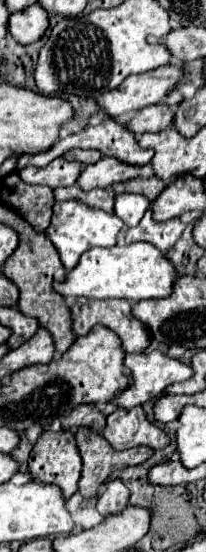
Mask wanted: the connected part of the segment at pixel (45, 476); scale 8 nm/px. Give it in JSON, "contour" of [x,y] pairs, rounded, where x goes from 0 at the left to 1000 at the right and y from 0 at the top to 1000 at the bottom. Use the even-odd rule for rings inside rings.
{"contour":[[[204,783],[136,833],[155,870],[262,877],[330,906],[379,891],[398,833],[369,812],[359,783]]]}

